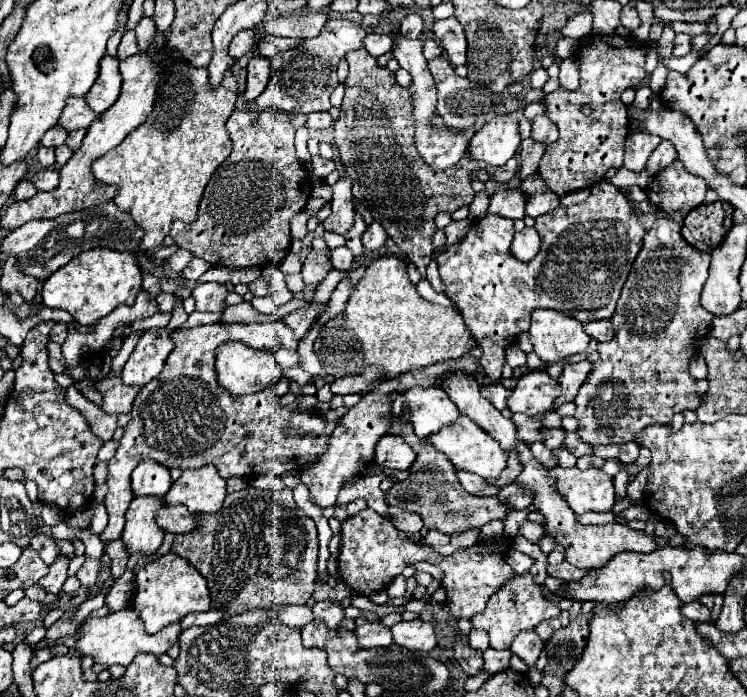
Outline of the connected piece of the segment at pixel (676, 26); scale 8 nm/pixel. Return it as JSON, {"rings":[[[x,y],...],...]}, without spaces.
{"rings":[[[673,22],[673,24],[665,24],[665,26],[671,26],[675,32],[685,32],[689,36],[697,36],[697,34],[707,32],[707,24],[709,22]]]}

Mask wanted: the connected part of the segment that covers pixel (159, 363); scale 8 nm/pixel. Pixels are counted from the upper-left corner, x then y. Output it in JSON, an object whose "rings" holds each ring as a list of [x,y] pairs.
{"rings":[[[165,328],[147,330],[141,336],[141,340],[137,342],[135,350],[131,352],[131,356],[123,368],[123,374],[121,374],[123,382],[137,384],[137,386],[149,384],[153,378],[159,376],[159,372],[163,370],[163,364],[173,348],[175,346],[173,346],[169,330],[165,330]]]}

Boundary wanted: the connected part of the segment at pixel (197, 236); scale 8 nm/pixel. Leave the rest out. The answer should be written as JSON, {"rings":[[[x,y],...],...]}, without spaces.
{"rings":[[[235,110],[227,120],[227,130],[231,132],[233,152],[211,176],[199,204],[197,220],[193,224],[183,224],[175,220],[171,224],[169,234],[179,248],[191,252],[197,258],[207,260],[211,266],[253,268],[277,262],[277,258],[281,262],[291,246],[289,220],[305,208],[311,194],[309,172],[295,156],[295,144],[293,144],[295,128],[291,124],[291,118],[279,110],[265,110],[265,112]]]}

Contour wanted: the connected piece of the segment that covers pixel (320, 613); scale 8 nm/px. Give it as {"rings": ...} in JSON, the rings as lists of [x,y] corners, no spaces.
{"rings":[[[321,600],[321,602],[315,602],[313,604],[313,614],[315,618],[321,618],[327,622],[327,626],[331,626],[331,630],[339,628],[343,616],[345,616],[345,610],[341,606],[341,602],[333,602],[333,600]]]}

